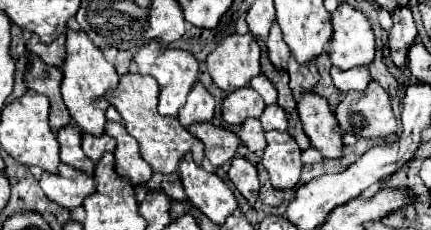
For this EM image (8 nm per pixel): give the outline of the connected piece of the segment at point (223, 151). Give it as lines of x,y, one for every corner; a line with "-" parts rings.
195,123
189,127
189,133
205,145
205,155
215,169
229,163
241,145
241,139
233,131
213,123

